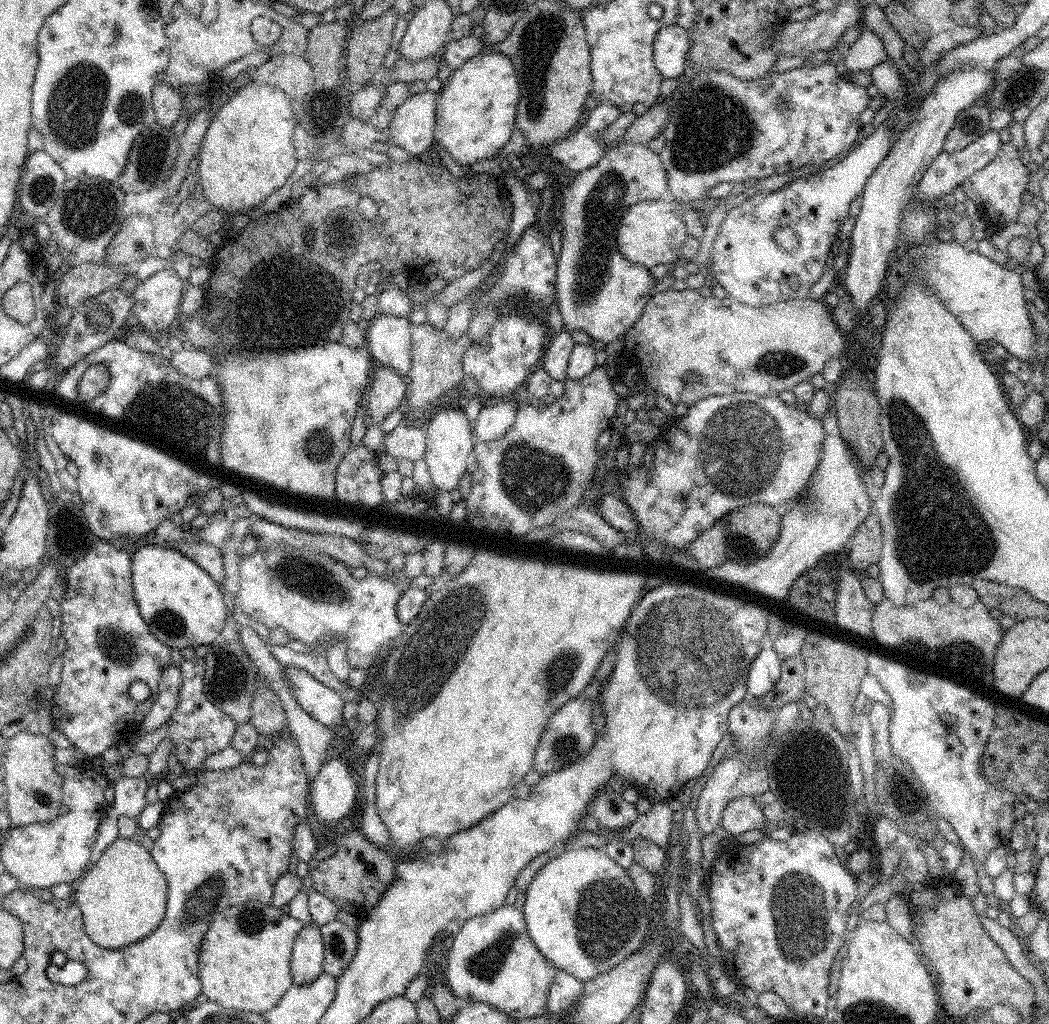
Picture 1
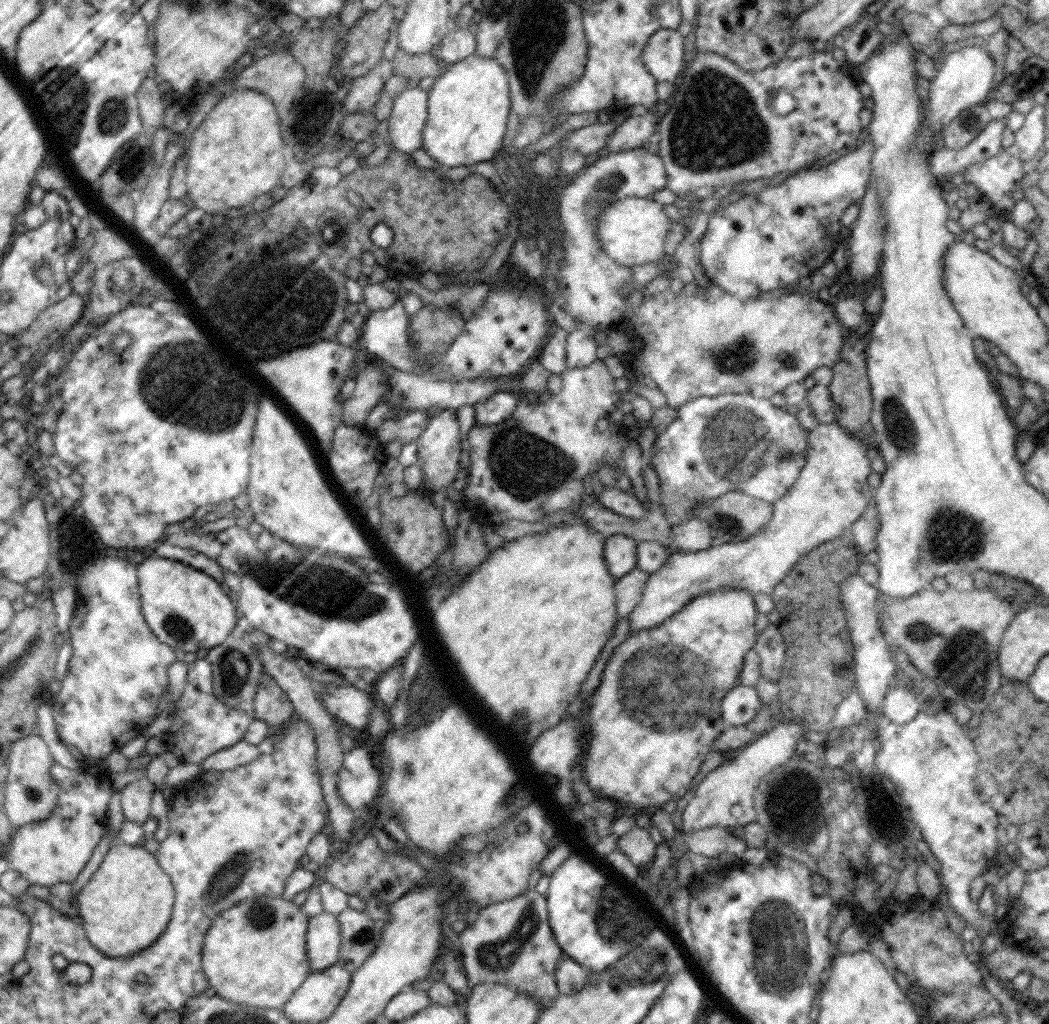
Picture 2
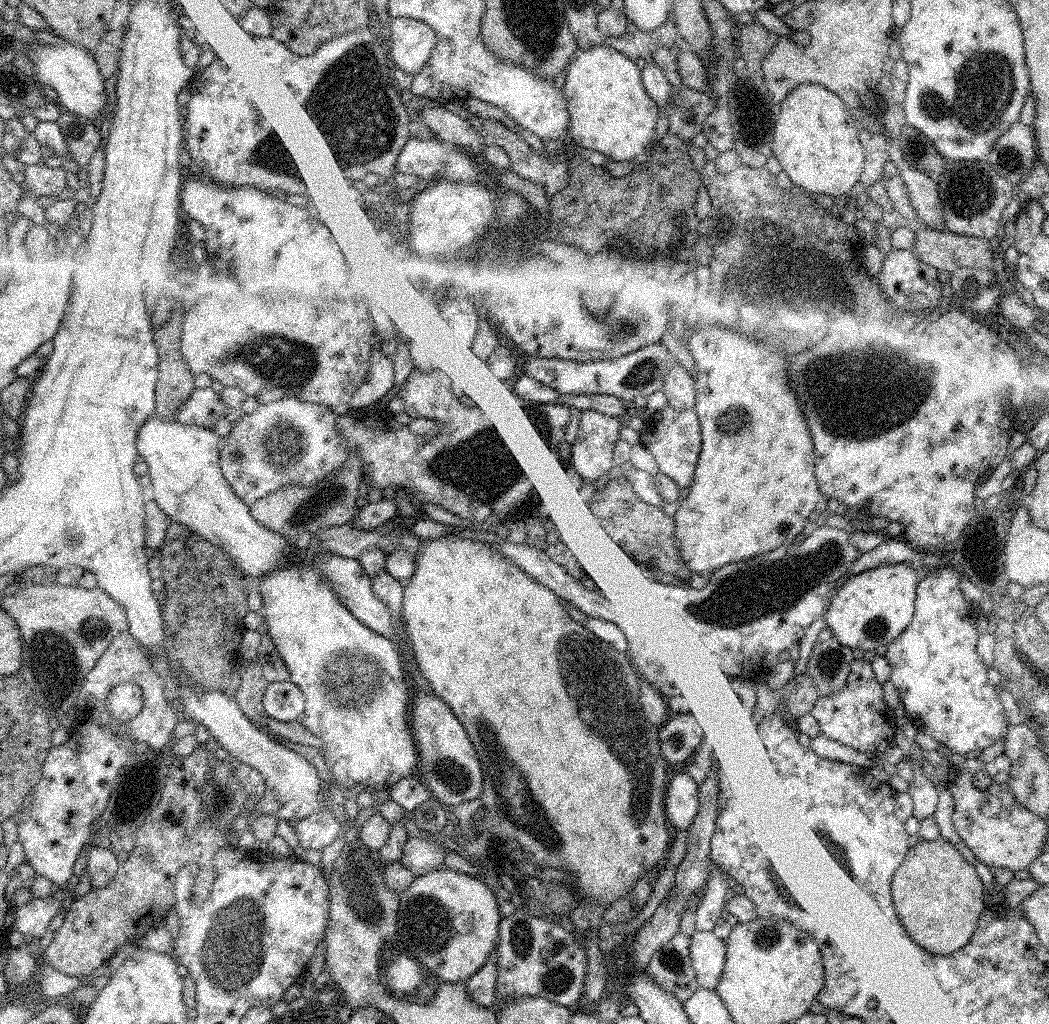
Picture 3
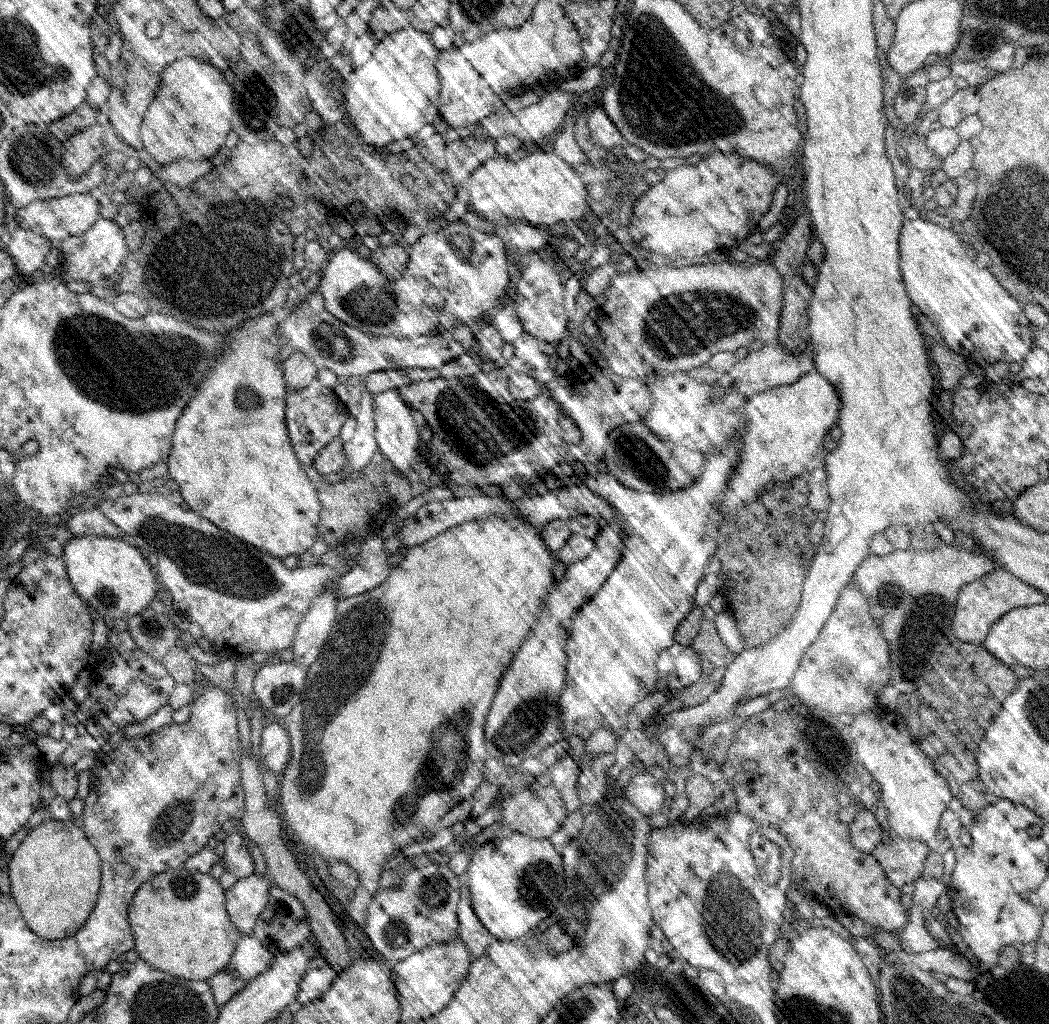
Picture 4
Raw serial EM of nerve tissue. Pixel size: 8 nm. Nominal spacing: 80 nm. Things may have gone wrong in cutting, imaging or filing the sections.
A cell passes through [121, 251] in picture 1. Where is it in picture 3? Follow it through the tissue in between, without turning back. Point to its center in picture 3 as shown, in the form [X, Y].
[920, 190]

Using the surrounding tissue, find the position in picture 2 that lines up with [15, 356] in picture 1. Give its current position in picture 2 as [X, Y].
[38, 321]

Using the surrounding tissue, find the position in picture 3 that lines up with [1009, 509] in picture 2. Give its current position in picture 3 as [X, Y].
[18, 509]

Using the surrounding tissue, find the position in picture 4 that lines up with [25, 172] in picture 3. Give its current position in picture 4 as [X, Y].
[960, 134]

